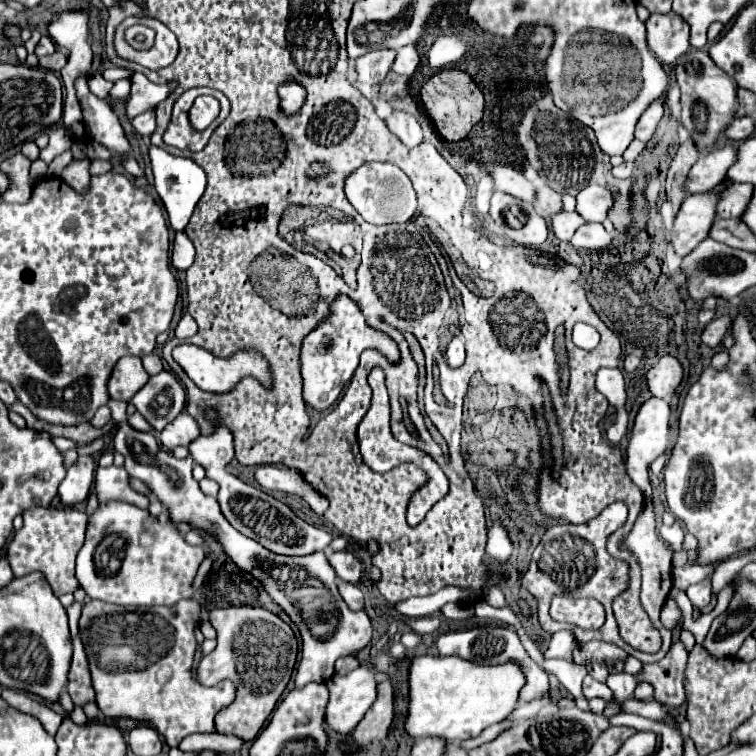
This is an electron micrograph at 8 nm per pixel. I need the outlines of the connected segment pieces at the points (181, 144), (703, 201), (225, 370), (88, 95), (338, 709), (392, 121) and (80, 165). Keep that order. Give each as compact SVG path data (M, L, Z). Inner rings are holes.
M208 87L193 89L193 91L185 91L173 105L173 113L171 113L171 121L169 127L163 133L163 141L165 145L177 147L181 151L201 151L207 145L213 131L226 119L230 111L230 103L227 97L220 91ZM199 95L212 95L221 106L220 113L217 118L203 131L193 131L193 127L187 121L187 111L193 105L195 97Z
M709 193L685 197L679 213L675 215L673 229L669 231L669 245L673 247L675 255L685 257L707 237L715 219L715 203L717 195Z
M183 343L179 347L173 349L173 359L183 367L183 371L189 375L189 379L205 389L205 391L213 391L213 393L225 393L229 391L241 377L255 377L260 383L263 383L265 387L271 385L271 377L269 377L269 363L255 351L239 351L237 355L233 355L231 359L219 359L219 357L213 357L209 351L201 349L201 347L195 347L195 345L189 345L189 343Z
M85 73L77 77L75 81L75 91L77 99L83 109L83 121L85 121L85 131L91 139L99 141L105 145L109 151L115 155L123 155L129 151L129 141L125 139L125 133L121 129L121 123L117 115L111 111L111 103L97 99L89 87L87 87L87 77Z
M359 667L347 675L333 675L325 685L329 689L325 725L337 733L353 731L377 695L373 669Z
M395 111L385 121L387 121L389 131L395 133L403 145L417 147L423 141L423 129L413 115L403 113L403 111Z
M73 159L61 173L61 179L67 181L75 191L83 193L89 187L89 159Z

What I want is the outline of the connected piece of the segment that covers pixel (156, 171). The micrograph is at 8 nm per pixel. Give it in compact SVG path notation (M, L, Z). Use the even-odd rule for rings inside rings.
M151 147L149 157L151 157L151 165L153 165L153 175L155 175L155 189L167 209L169 223L175 231L183 231L189 223L189 217L191 217L197 201L201 199L201 195L205 191L205 181L207 181L205 173L195 161L191 161L187 157L169 155L161 147Z

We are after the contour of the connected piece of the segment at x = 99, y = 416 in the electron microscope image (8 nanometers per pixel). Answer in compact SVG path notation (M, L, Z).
M103 405L101 409L97 409L95 417L91 419L91 425L93 425L93 427L97 427L97 429L101 429L109 419L111 419L111 411L109 411L109 407L107 407L107 405Z

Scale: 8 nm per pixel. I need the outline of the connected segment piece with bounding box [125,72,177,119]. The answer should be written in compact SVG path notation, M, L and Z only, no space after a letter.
M135 72L131 78L131 95L125 107L127 119L137 117L139 113L145 113L153 109L157 103L165 101L177 87L177 82L161 85L149 81L142 73Z

